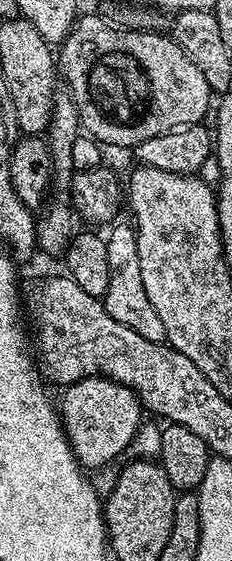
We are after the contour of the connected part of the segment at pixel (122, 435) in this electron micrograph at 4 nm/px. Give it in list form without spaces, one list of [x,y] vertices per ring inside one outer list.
[[[86,378],[77,380],[62,393],[63,430],[80,466],[88,471],[99,470],[102,466],[109,465],[118,454],[128,453],[145,418],[142,402],[128,386],[122,386],[120,382],[108,378]]]

